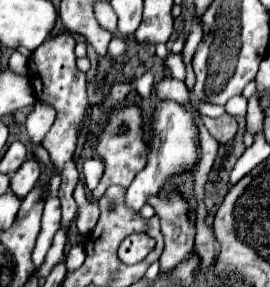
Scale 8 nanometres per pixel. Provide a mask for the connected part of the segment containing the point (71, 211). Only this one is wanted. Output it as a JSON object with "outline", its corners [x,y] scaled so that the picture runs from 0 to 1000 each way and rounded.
{"outline":[[[222,115],[207,129],[185,129],[178,143],[163,143],[163,157],[148,157],[148,171],[133,171],[119,185],[119,233],[126,233],[126,317],[133,338],[148,352],[193,359],[207,380],[207,422],[193,436],[193,449],[178,456],[178,470],[163,477],[156,505],[170,512],[170,526],[185,533],[193,568],[230,589],[222,617],[230,617],[230,645],[222,645],[222,700],[230,700],[230,777],[252,791],[281,749],[281,707],[274,707],[274,659],[289,645],[289,596],[281,575],[267,561],[267,533],[281,519],[281,456],[289,456],[289,429],[304,422],[304,401],[326,373],[326,345],[319,345],[319,261],[304,247],[289,247],[281,233],[281,199],[274,199],[274,129],[259,115]]]}

